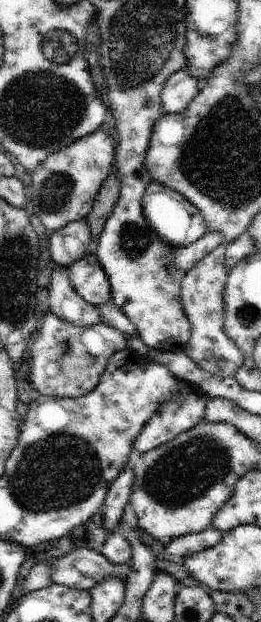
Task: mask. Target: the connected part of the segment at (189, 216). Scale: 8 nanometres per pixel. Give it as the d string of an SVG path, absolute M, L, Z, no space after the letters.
M158 181L149 182L142 200L144 217L162 241L188 247L207 232L206 221L195 205L188 205L190 211L168 195L166 188Z

